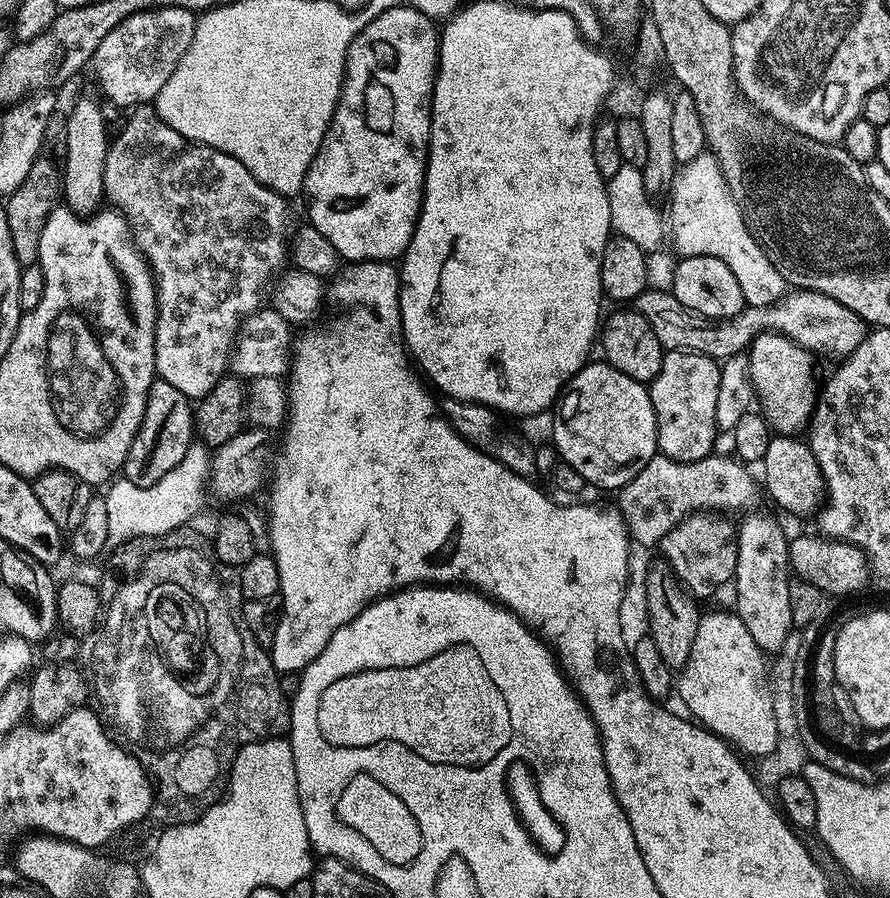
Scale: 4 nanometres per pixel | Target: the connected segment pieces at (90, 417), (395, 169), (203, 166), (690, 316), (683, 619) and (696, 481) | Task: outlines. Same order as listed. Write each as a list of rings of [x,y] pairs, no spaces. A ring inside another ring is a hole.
[[[62,304],[62,308],[56,312],[56,316],[50,320],[46,328],[46,346],[42,354],[44,386],[50,386],[50,392],[46,392],[46,396],[50,396],[54,424],[58,424],[58,428],[62,428],[72,438],[74,428],[82,430],[82,444],[96,444],[96,440],[102,440],[104,434],[114,426],[124,406],[124,380],[104,348],[104,338],[112,336],[102,332],[102,326],[96,322],[96,318],[96,312],[90,312],[84,306]]]
[[[411,6],[388,8],[365,23],[348,47],[344,84],[322,146],[310,162],[303,195],[308,195],[310,224],[348,262],[396,262],[414,238],[424,201],[424,169],[432,133],[432,91],[440,58],[440,36],[434,20]]]
[[[151,103],[135,105],[127,116],[128,121],[121,126],[117,136],[115,133],[111,137],[108,146],[104,163],[104,195],[107,203],[124,217],[125,223],[128,224],[128,235],[135,244],[137,252],[144,257],[144,261],[151,268],[156,282],[156,329],[154,330],[156,375],[159,379],[170,382],[170,386],[182,390],[182,394],[186,394],[189,401],[199,402],[217,384],[220,377],[229,371],[229,356],[233,350],[233,341],[244,317],[261,307],[260,291],[263,290],[268,275],[270,280],[273,273],[284,264],[283,260],[286,260],[286,237],[289,232],[288,208],[284,204],[287,203],[285,197],[279,196],[277,192],[258,182],[254,174],[250,174],[250,170],[246,170],[246,166],[238,162],[238,158],[217,148],[211,148],[209,144],[198,144],[195,140],[187,140],[182,134],[178,134],[174,126],[167,124],[156,113]]]
[[[655,286],[636,297],[634,308],[642,314],[642,318],[646,318],[646,322],[650,322],[654,338],[658,338],[661,348],[669,352],[697,352],[717,362],[729,360],[731,356],[751,349],[754,338],[766,330],[777,336],[785,336],[813,354],[824,351],[828,356],[836,356],[839,352],[852,353],[866,335],[865,322],[861,316],[854,314],[854,310],[846,310],[846,306],[834,302],[834,298],[826,294],[807,290],[789,291],[764,308],[745,307],[731,320],[711,320],[709,316],[682,306],[671,290],[664,289],[663,292]]]
[[[667,562],[656,564],[649,570],[644,580],[644,604],[648,607],[647,631],[654,646],[658,646],[658,654],[662,654],[662,658],[666,658],[674,670],[679,670],[686,662],[690,656],[690,646],[694,646],[694,634],[698,634],[702,608],[695,603],[699,604]]]
[[[657,454],[653,460],[646,462],[642,470],[625,486],[619,489],[620,505],[618,511],[628,528],[628,535],[644,548],[655,549],[670,530],[674,530],[687,516],[701,510],[728,510],[724,508],[740,508],[752,496],[752,476],[747,467],[739,459],[731,455],[713,454],[698,462],[674,462],[669,456]]]

